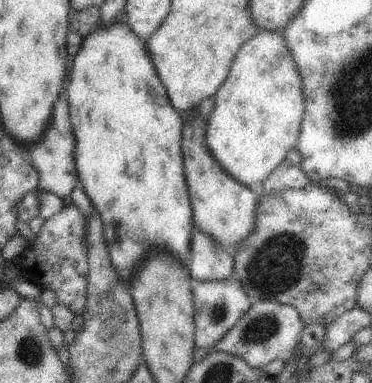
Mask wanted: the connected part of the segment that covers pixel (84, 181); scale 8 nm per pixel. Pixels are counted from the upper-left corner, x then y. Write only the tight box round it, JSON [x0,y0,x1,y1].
[68,19,192,277]

